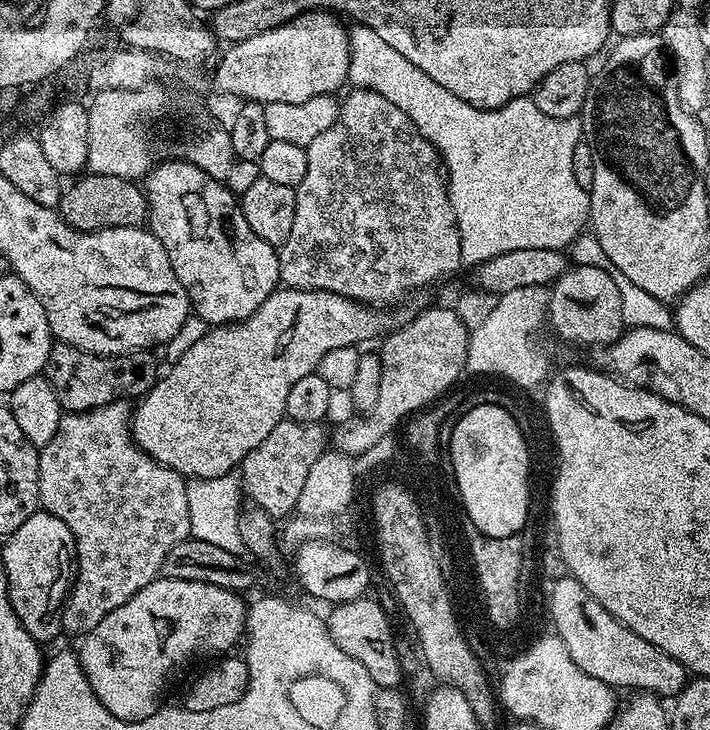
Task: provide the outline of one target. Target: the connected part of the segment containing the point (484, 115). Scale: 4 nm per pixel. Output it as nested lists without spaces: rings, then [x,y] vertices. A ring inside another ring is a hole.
[[[353,23],[350,28],[347,83],[353,89],[368,88],[372,92],[382,94],[382,98],[386,98],[386,102],[394,102],[394,106],[398,106],[398,110],[402,110],[402,114],[406,114],[406,118],[410,118],[410,122],[414,122],[414,126],[418,126],[422,138],[429,140],[439,152],[443,167],[446,169],[448,197],[452,203],[460,231],[460,259],[465,265],[484,264],[490,258],[494,258],[498,254],[506,254],[510,250],[534,250],[535,248],[564,250],[585,231],[590,220],[592,201],[589,189],[578,186],[577,180],[574,179],[574,146],[578,146],[582,142],[582,124],[577,117],[550,118],[550,114],[542,114],[542,110],[538,110],[538,106],[534,106],[534,102],[528,96],[519,96],[517,100],[512,100],[501,108],[470,106],[466,102],[462,102],[462,98],[450,94],[450,90],[438,86],[438,82],[434,82],[434,78],[430,78],[430,74],[422,74],[422,70],[418,70],[418,66],[414,66],[414,62],[410,62],[410,58],[402,58],[402,54],[398,54],[398,50],[394,50],[394,46],[382,42],[382,38],[378,38],[378,34],[374,34],[374,30],[370,30],[365,24]]]

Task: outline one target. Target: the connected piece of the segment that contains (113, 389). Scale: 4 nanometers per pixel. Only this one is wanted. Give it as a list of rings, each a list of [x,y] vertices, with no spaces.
[[[56,342],[52,345],[48,361],[44,363],[42,375],[50,382],[64,412],[89,412],[107,404],[135,401],[153,388],[158,372],[152,368],[143,368],[132,360],[135,359],[95,356],[69,344]]]

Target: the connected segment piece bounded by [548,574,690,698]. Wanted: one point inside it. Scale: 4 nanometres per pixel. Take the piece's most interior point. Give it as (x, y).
(602, 645)

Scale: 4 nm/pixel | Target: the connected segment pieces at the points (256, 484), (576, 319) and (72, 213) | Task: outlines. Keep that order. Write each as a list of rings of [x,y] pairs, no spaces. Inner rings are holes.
[[[287,418],[280,420],[278,426],[274,426],[274,430],[270,430],[270,434],[266,434],[266,438],[262,438],[262,442],[258,442],[258,446],[250,450],[250,454],[246,454],[243,464],[238,469],[243,484],[243,495],[255,507],[266,510],[266,514],[274,518],[295,513],[298,498],[302,498],[302,486],[306,486],[306,474],[310,474],[310,466],[314,466],[314,462],[318,462],[318,458],[329,447],[330,436],[327,431],[324,433],[324,427],[323,423],[299,424]]]
[[[575,265],[556,279],[550,288],[546,320],[566,343],[585,344],[588,348],[614,344],[626,331],[618,287],[610,274],[597,266]]]
[[[84,174],[69,184],[72,185],[69,188],[67,185],[61,191],[58,211],[66,224],[80,232],[97,232],[103,228],[138,228],[148,219],[148,197],[135,180],[107,177],[106,174]]]

